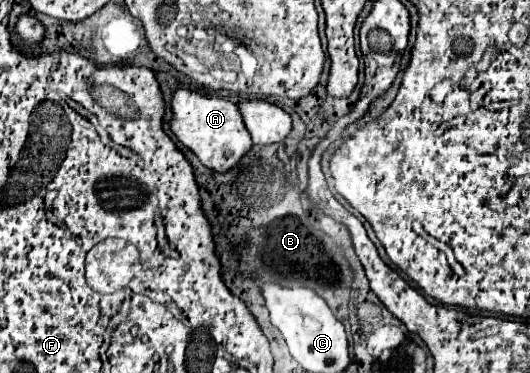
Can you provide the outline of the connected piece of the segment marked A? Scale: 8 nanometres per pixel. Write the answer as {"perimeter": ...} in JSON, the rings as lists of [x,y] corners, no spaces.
{"perimeter":[[[176,88],[172,92],[170,106],[170,130],[188,150],[198,156],[204,166],[216,172],[226,172],[230,170],[230,166],[236,166],[242,160],[242,154],[246,154],[246,150],[250,150],[250,134],[246,132],[242,116],[238,116],[238,108],[234,102],[222,96],[202,96],[188,88]]]}

